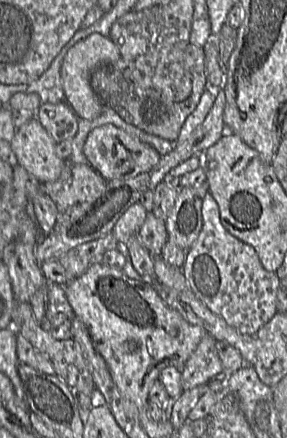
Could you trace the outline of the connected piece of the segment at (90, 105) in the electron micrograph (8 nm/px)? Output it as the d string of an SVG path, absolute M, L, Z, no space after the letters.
M98 33L79 41L67 52L61 66L61 82L65 101L79 118L93 120L101 114L104 105L91 88L91 75L101 64L115 62L120 58L120 51L112 39Z

